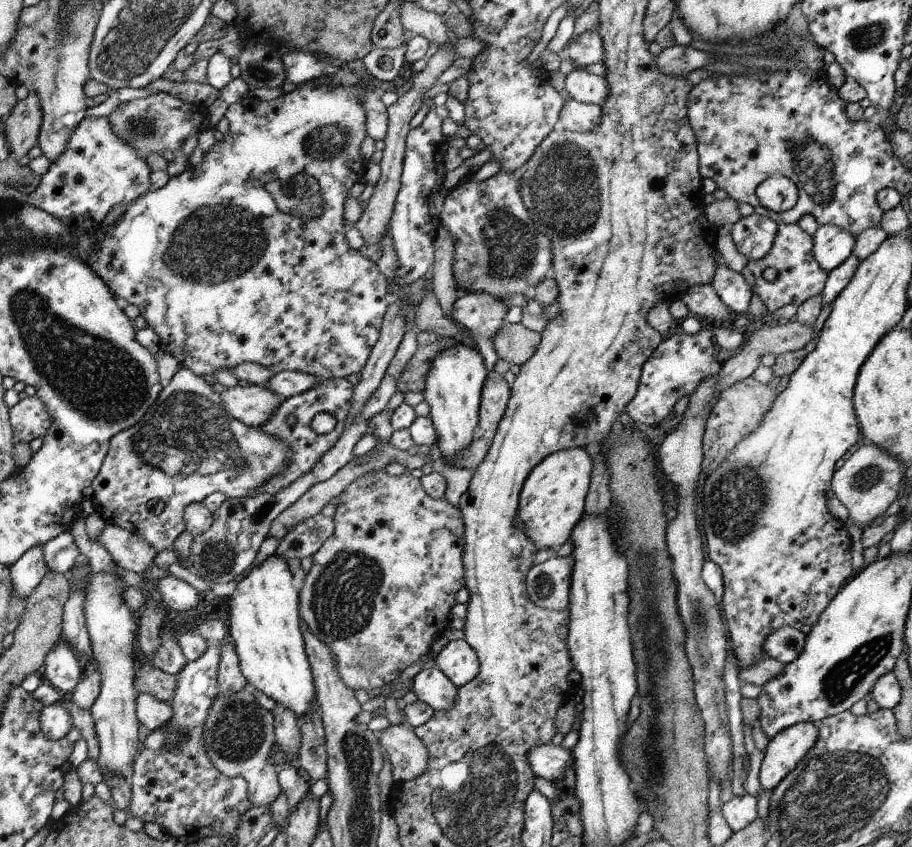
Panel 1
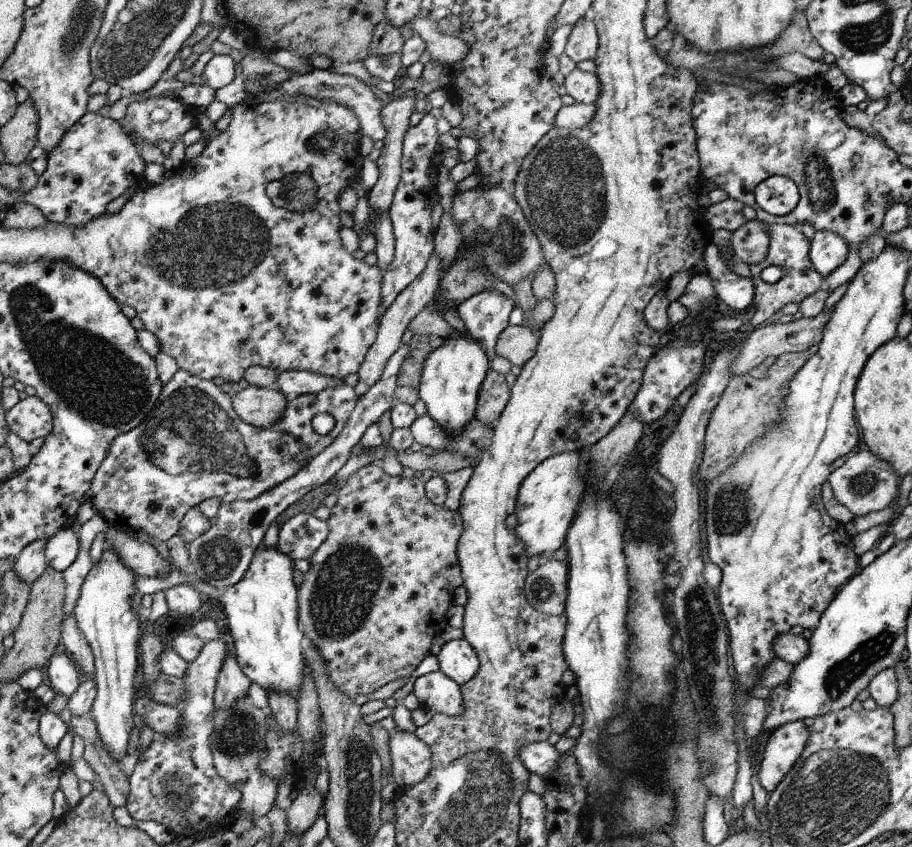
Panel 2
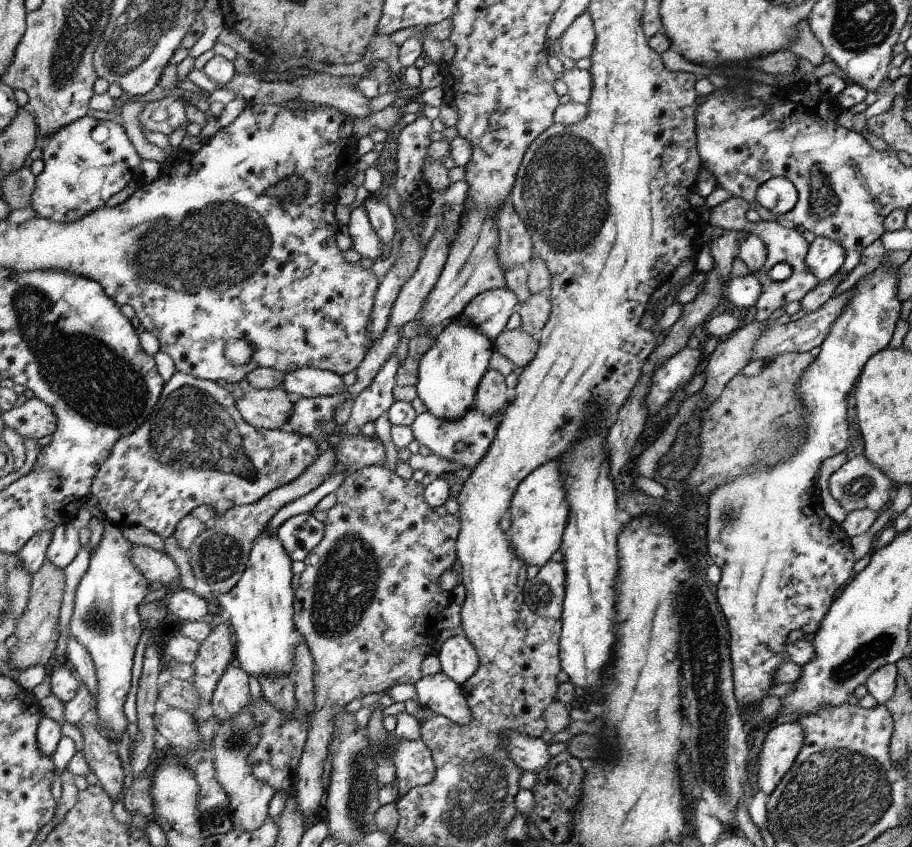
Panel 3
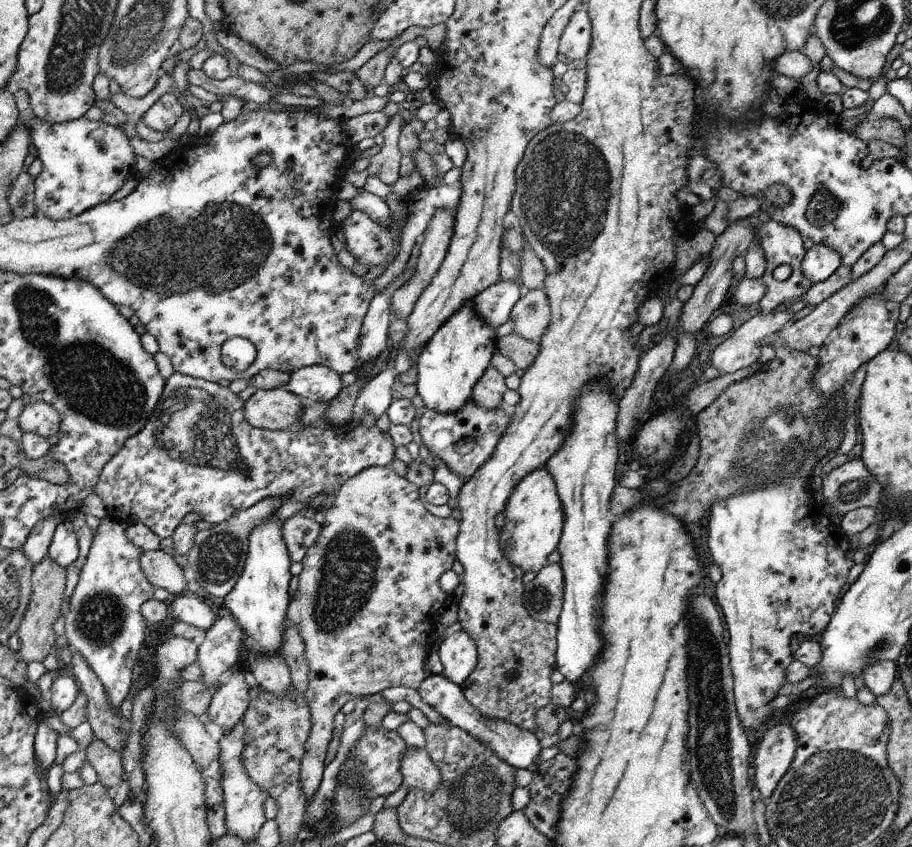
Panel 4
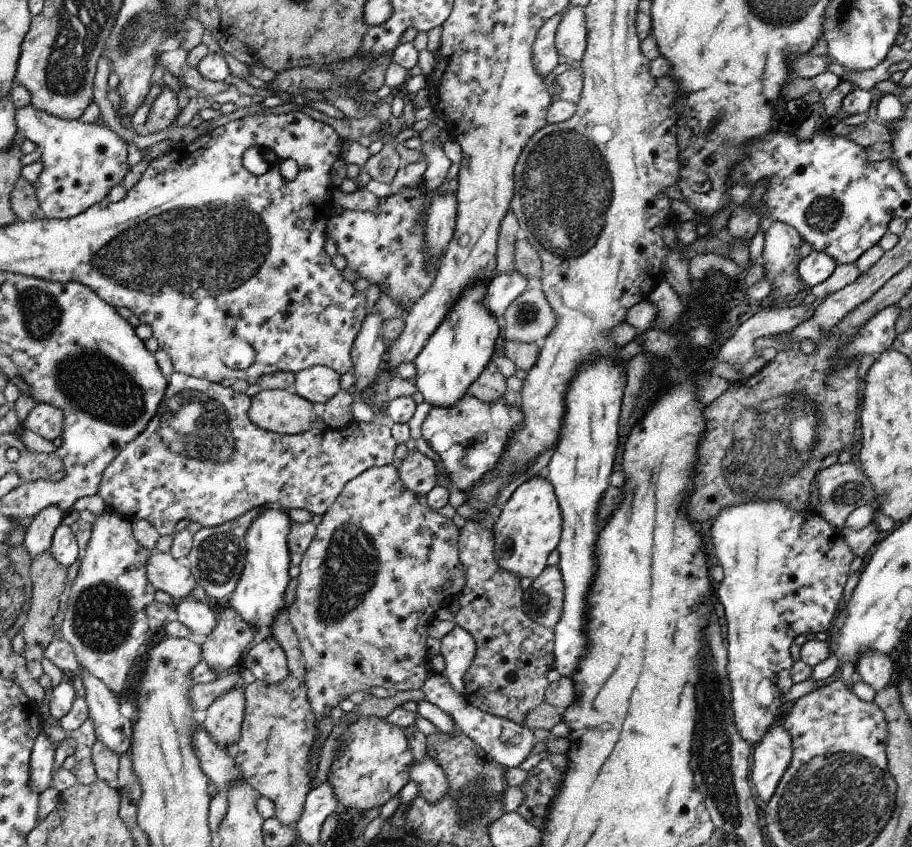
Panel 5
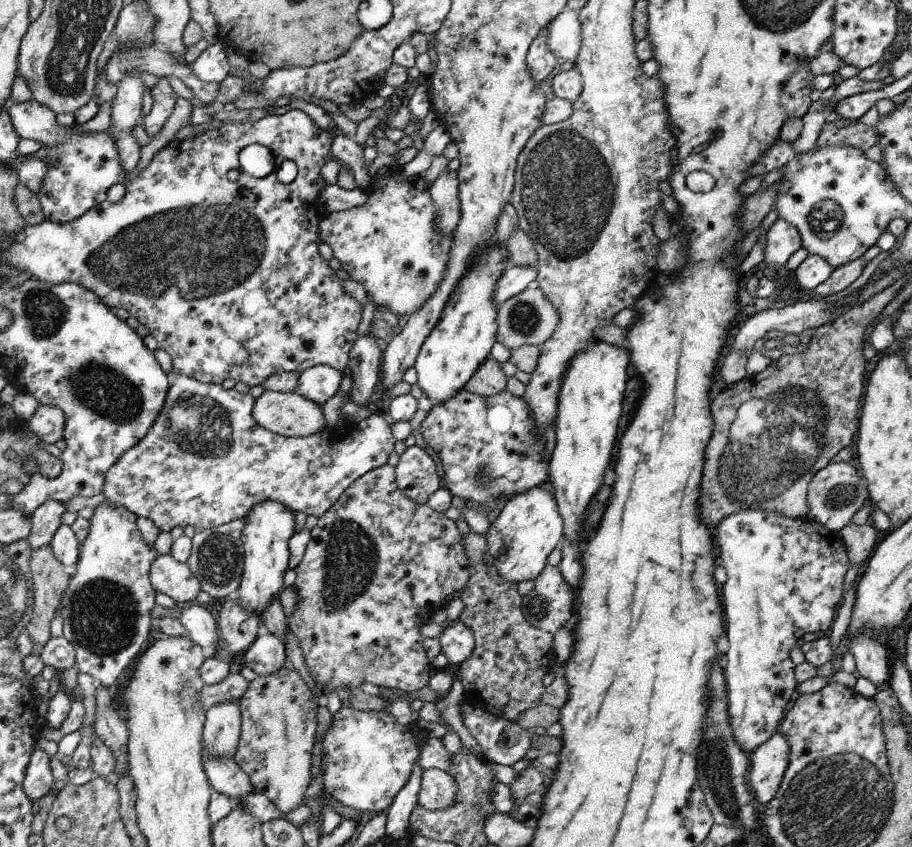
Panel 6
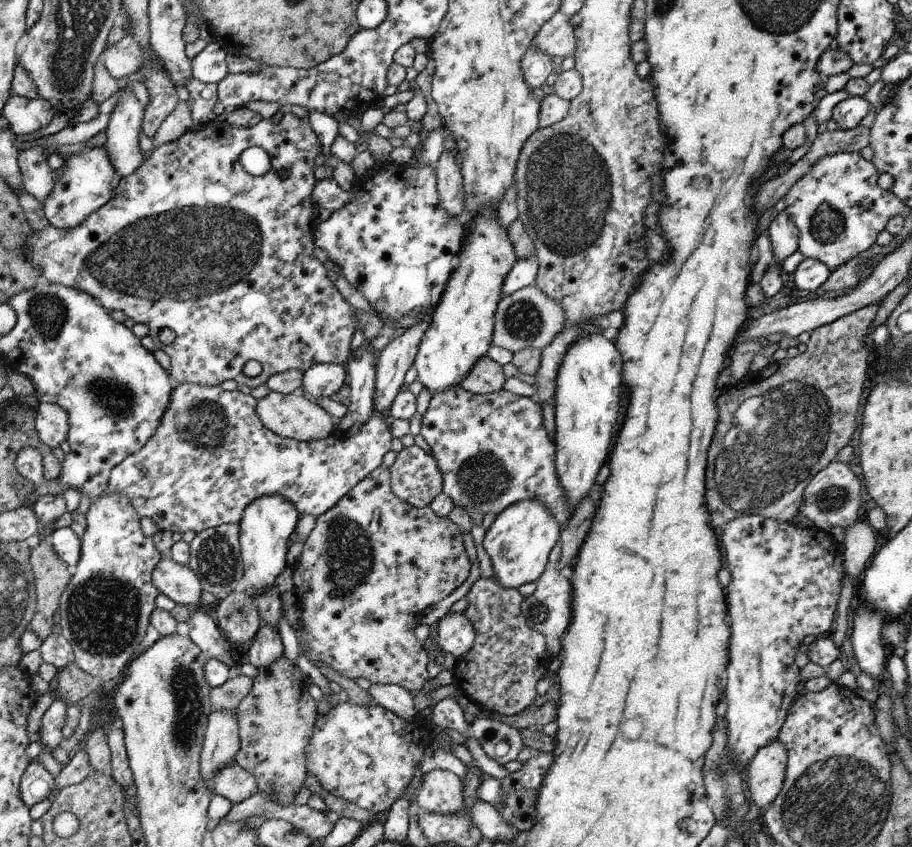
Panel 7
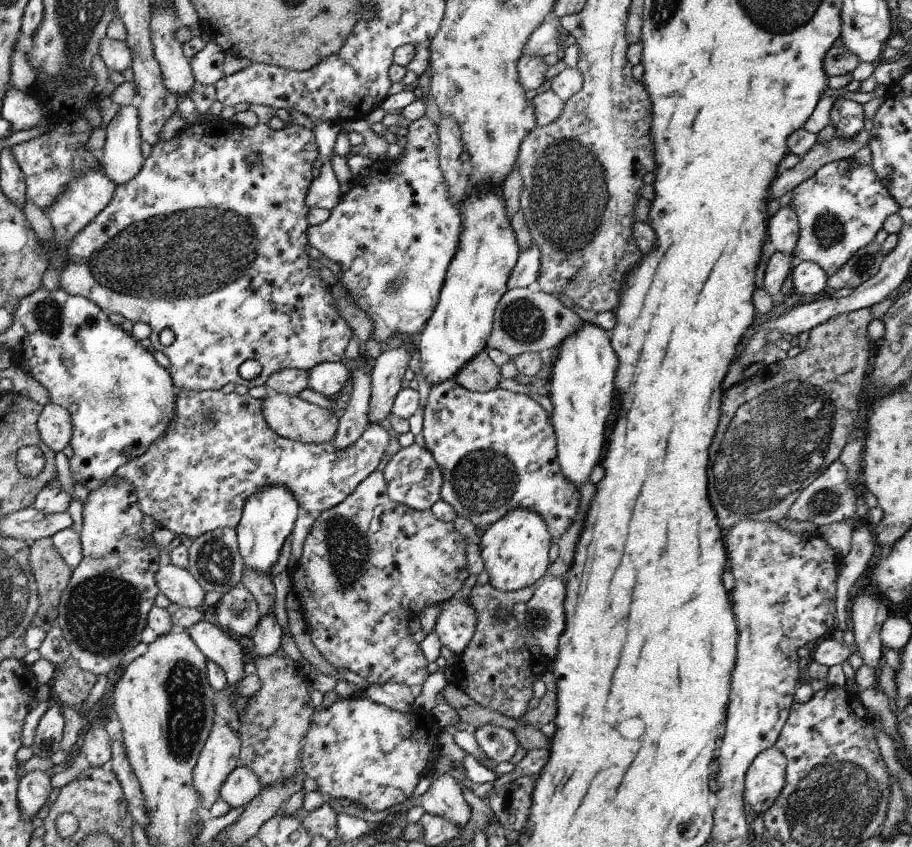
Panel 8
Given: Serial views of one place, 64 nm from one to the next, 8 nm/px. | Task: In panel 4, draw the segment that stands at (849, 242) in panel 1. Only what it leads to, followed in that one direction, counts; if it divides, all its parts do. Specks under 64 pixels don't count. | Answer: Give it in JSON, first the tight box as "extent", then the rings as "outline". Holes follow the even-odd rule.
{"extent":[802,244,841,284],"outline":[[[814,244],[802,260],[802,271],[810,282],[817,284],[833,276],[841,265],[840,252],[828,248],[824,244]]]}

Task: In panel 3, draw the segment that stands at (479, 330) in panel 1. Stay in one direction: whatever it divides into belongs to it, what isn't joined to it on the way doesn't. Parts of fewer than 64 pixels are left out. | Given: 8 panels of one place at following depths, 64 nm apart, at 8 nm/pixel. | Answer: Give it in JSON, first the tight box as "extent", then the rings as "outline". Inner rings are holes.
{"extent":[462,287,520,342],"outline":[[[510,287],[487,290],[475,296],[464,308],[462,316],[477,329],[484,331],[494,342],[506,328],[508,319],[520,304],[516,293]]]}

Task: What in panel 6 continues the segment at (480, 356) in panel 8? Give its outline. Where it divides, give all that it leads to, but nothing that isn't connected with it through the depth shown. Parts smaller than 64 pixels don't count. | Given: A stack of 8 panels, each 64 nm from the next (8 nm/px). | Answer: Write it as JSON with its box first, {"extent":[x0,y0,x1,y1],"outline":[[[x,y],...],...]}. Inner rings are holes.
{"extent":[463,356,508,396],"outline":[[[490,356],[480,364],[463,388],[478,396],[494,396],[506,389],[507,379],[508,377],[504,374],[501,363]]]}

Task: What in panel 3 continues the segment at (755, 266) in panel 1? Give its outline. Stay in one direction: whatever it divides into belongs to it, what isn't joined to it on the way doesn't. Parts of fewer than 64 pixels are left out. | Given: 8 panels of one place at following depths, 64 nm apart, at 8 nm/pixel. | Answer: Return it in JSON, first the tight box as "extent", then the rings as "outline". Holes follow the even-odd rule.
{"extent":[705,196,819,321],"outline":[[[733,196],[709,210],[705,215],[705,220],[707,224],[710,224],[712,227],[721,227],[726,231],[744,231],[762,239],[767,250],[767,257],[764,266],[759,271],[752,274],[756,275],[756,278],[762,285],[762,292],[755,304],[757,310],[755,319],[766,321],[772,316],[774,310],[778,310],[778,308],[782,308],[782,306],[787,305],[789,302],[794,302],[794,300],[801,301],[804,295],[810,292],[810,290],[819,283],[819,280],[806,266],[805,258],[809,251],[809,244],[806,243],[803,233],[794,227],[787,227],[776,221],[764,219],[756,223],[748,221],[746,213],[749,210],[755,209],[760,208],[755,206],[755,204],[750,204],[750,202],[744,200],[744,198]],[[779,262],[789,264],[792,269],[791,276],[785,281],[773,281],[768,277],[768,271]]]}

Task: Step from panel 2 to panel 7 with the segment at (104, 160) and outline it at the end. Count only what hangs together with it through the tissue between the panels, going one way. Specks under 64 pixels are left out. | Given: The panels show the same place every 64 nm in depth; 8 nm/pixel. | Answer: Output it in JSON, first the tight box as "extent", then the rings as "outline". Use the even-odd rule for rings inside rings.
{"extent":[4,95,121,230],"outline":[[[12,95],[4,107],[4,118],[8,120],[14,134],[30,134],[45,127],[52,120],[56,109],[46,99],[29,99]],[[105,144],[101,148],[84,149],[81,154],[71,155],[60,168],[62,174],[49,198],[42,203],[49,224],[65,230],[80,227],[93,213],[104,207],[116,195],[121,176],[112,166]]]}

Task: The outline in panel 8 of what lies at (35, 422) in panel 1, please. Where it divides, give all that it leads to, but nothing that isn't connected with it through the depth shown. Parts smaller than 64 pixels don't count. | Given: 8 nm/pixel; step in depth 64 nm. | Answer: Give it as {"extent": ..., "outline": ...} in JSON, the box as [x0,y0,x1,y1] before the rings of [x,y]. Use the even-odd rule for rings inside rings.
{"extent":[38,403,74,452],"outline":[[[49,403],[44,407],[38,420],[39,433],[46,447],[60,452],[71,442],[74,424],[71,413],[63,406]]]}

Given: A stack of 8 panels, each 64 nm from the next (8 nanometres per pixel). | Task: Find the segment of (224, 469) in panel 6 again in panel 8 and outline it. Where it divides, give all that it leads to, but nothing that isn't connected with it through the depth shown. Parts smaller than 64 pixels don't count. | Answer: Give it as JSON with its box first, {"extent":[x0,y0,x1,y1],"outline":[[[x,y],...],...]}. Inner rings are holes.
{"extent":[115,390,392,539],"outline":[[[178,390],[175,420],[163,438],[153,443],[144,455],[120,467],[115,475],[133,484],[140,510],[144,515],[152,516],[156,525],[170,529],[178,536],[195,539],[219,529],[235,530],[242,522],[248,498],[264,485],[286,485],[310,515],[335,507],[356,492],[363,480],[377,470],[392,437],[386,424],[374,423],[368,425],[356,443],[343,451],[338,450],[333,442],[309,445],[285,439],[266,422],[264,400],[266,398],[255,399],[248,393]]]}

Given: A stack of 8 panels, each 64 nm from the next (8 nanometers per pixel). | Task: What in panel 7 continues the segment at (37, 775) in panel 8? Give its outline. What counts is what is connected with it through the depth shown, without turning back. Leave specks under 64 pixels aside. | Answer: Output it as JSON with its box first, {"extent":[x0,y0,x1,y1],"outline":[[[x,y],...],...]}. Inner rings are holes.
{"extent":[20,758,55,807],"outline":[[[34,758],[22,778],[20,789],[20,798],[32,807],[44,799],[55,795],[54,777],[45,770],[41,764],[38,764]]]}

